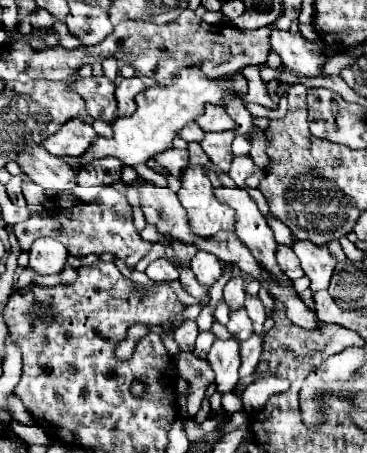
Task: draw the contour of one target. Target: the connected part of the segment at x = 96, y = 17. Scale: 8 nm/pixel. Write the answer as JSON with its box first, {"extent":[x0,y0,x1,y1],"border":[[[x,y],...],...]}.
{"extent":[68,2,114,46],"border":[[[80,2],[70,4],[68,22],[70,22],[68,30],[70,26],[76,26],[72,34],[88,46],[100,44],[114,28],[108,20],[108,12],[104,12],[102,8],[80,4]]]}

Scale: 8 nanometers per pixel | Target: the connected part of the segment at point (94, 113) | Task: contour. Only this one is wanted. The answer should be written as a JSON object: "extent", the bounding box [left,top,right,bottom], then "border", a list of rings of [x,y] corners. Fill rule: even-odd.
{"extent":[68,76,116,120],"border":[[[90,76],[90,78],[76,78],[68,86],[72,92],[80,94],[86,102],[86,110],[92,118],[112,120],[116,112],[116,98],[114,88],[116,84],[110,82],[106,76]]]}

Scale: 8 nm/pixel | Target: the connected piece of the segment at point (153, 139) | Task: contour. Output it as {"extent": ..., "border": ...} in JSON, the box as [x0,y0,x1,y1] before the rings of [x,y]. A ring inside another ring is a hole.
{"extent":[80,66,247,166],"border":[[[198,66],[182,68],[182,70],[178,70],[178,76],[170,86],[156,84],[156,86],[150,86],[144,92],[140,92],[136,96],[136,104],[138,104],[138,100],[142,100],[140,102],[142,106],[134,114],[136,120],[134,120],[134,116],[114,120],[114,124],[112,124],[114,138],[96,138],[92,142],[92,146],[80,156],[82,166],[86,162],[92,162],[92,160],[104,158],[104,156],[114,156],[114,158],[122,160],[124,164],[144,164],[146,160],[154,158],[156,154],[168,150],[172,146],[176,132],[180,128],[184,128],[188,122],[192,122],[196,116],[200,116],[204,112],[206,104],[224,106],[226,95],[234,94],[244,97],[247,92],[247,81],[242,74],[236,74],[231,79],[212,80]],[[178,96],[184,96],[184,98],[178,98]]]}

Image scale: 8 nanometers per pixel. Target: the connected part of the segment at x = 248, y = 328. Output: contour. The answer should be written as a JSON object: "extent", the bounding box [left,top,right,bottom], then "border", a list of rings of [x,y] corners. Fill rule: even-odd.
{"extent":[228,308,252,340],"border":[[[240,308],[240,310],[234,310],[230,312],[230,322],[228,322],[228,332],[236,338],[236,340],[246,340],[250,334],[252,334],[252,320],[248,318],[246,310]]]}

